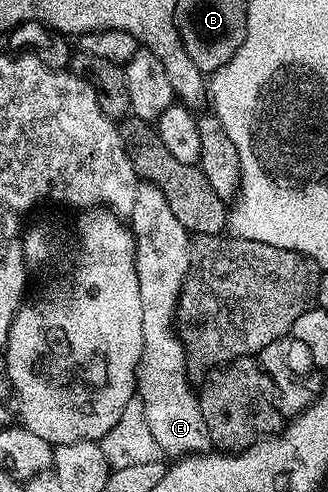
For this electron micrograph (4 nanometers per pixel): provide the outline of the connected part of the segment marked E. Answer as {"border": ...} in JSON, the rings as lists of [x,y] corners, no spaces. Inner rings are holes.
{"border":[[[143,180],[137,188],[134,206],[129,217],[129,227],[135,240],[135,265],[137,266],[138,286],[140,287],[141,320],[142,320],[142,350],[135,371],[136,391],[141,398],[144,417],[149,430],[153,433],[162,453],[171,454],[173,458],[186,455],[198,455],[210,451],[213,446],[209,426],[205,416],[201,414],[198,395],[191,388],[187,378],[189,373],[186,363],[186,352],[182,339],[179,337],[175,311],[178,308],[180,290],[183,288],[184,278],[191,265],[191,236],[187,228],[177,221],[172,210],[170,197],[163,192],[153,180]]]}

